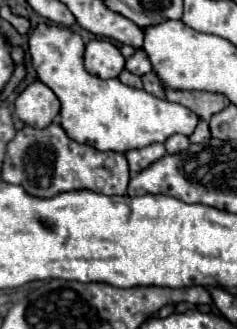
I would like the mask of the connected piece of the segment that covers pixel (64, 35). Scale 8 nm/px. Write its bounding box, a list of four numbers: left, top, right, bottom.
[28,23,200,153]

